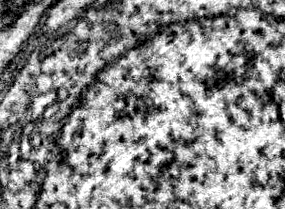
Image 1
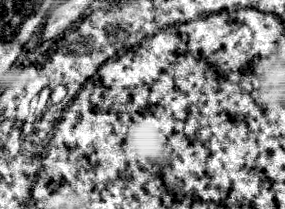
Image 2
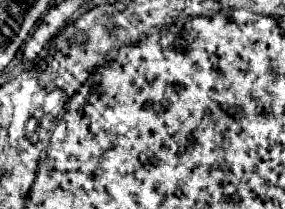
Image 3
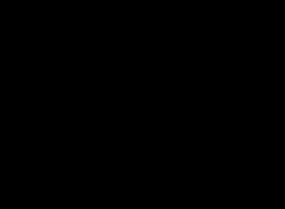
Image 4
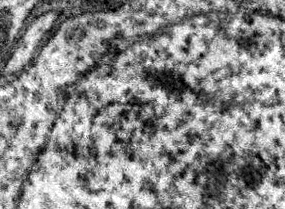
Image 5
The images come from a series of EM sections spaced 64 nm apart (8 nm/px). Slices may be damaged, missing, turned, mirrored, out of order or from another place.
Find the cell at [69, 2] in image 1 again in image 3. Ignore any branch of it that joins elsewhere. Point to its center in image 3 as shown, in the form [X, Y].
[55, 20]

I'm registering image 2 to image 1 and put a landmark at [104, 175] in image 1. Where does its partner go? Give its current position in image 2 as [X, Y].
[104, 174]

